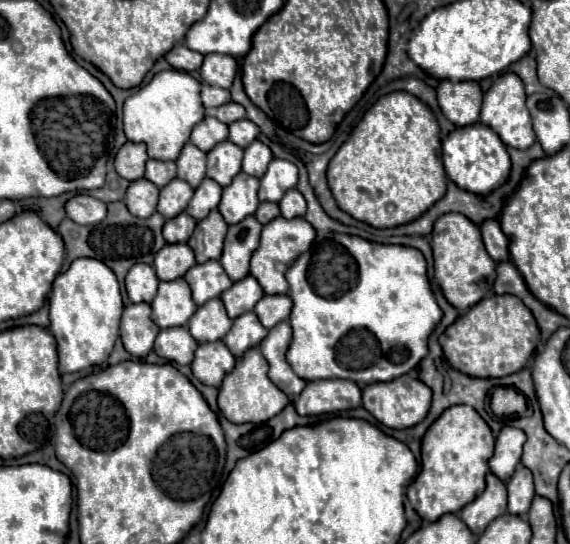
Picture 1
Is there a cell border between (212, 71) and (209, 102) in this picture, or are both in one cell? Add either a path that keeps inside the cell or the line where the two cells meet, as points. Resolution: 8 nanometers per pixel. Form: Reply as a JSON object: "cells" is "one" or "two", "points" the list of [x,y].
{"cells":"two","points":[[203,81],[208,85],[214,85],[214,87],[229,89]]}

